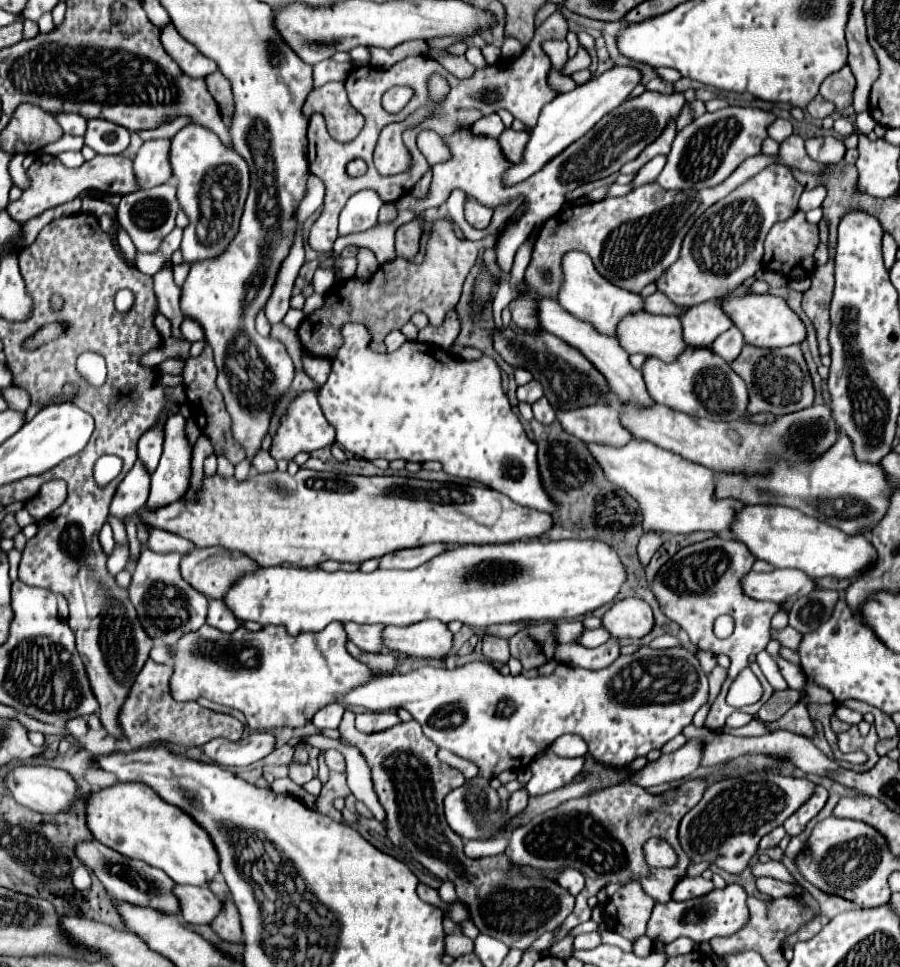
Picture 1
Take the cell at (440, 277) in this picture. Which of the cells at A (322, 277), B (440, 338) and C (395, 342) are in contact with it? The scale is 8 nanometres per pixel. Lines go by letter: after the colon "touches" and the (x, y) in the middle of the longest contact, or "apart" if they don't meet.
A: touches (329, 289)
B: touches (443, 320)
C: touches (389, 333)

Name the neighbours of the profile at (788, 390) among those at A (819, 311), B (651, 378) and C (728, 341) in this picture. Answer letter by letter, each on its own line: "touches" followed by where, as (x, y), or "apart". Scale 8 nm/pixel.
A: apart
B: touches (745, 385)
C: touches (738, 355)

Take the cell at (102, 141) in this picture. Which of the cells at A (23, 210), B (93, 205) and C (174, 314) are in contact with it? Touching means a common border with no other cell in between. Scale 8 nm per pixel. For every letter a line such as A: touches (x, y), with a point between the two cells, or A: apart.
A: touches (110, 154)
B: apart
C: apart

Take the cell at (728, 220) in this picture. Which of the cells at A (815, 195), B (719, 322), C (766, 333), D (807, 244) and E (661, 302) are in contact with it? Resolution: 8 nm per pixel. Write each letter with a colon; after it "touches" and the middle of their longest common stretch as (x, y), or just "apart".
A: touches (798, 199)
B: touches (702, 302)
C: touches (730, 291)
D: touches (767, 234)
E: touches (671, 299)

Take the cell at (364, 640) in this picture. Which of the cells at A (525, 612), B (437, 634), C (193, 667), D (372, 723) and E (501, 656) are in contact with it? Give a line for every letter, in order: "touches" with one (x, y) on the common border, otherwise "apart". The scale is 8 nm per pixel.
A: touches (364, 624)
B: touches (383, 639)
C: touches (344, 631)
D: apart
E: apart

